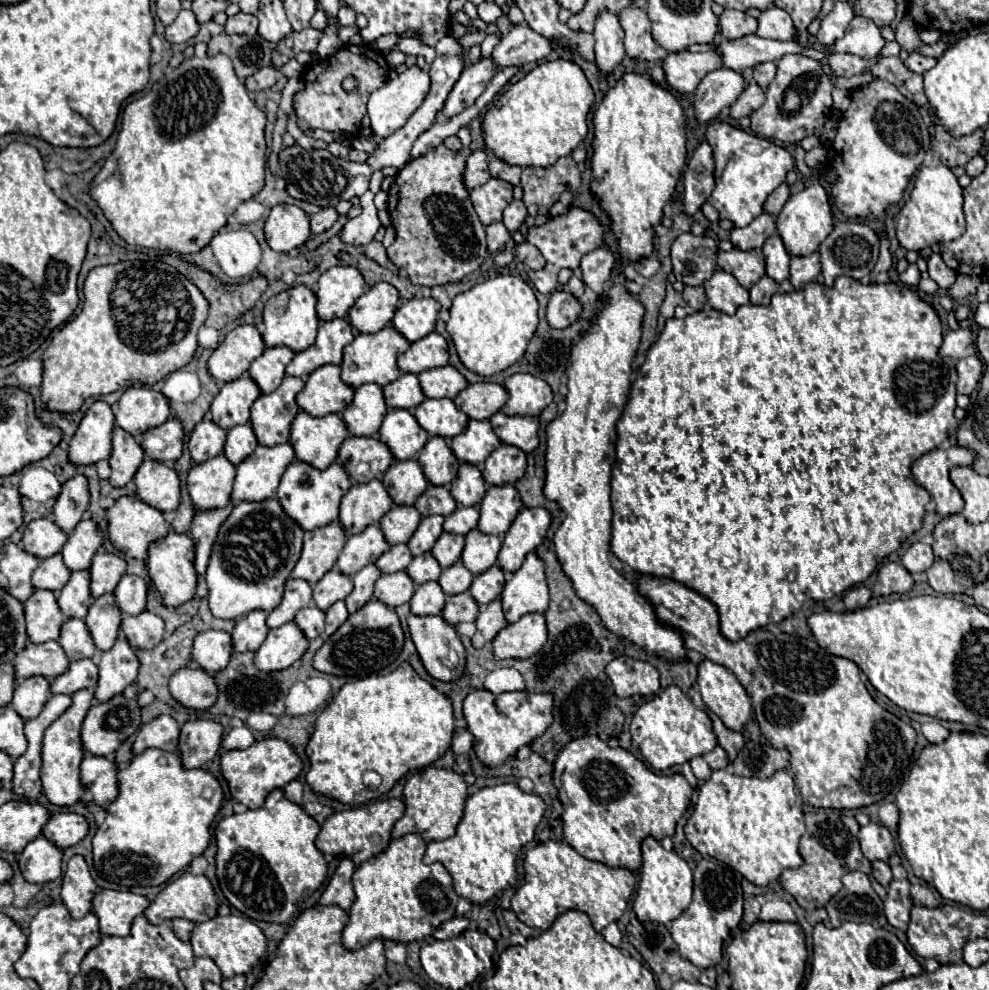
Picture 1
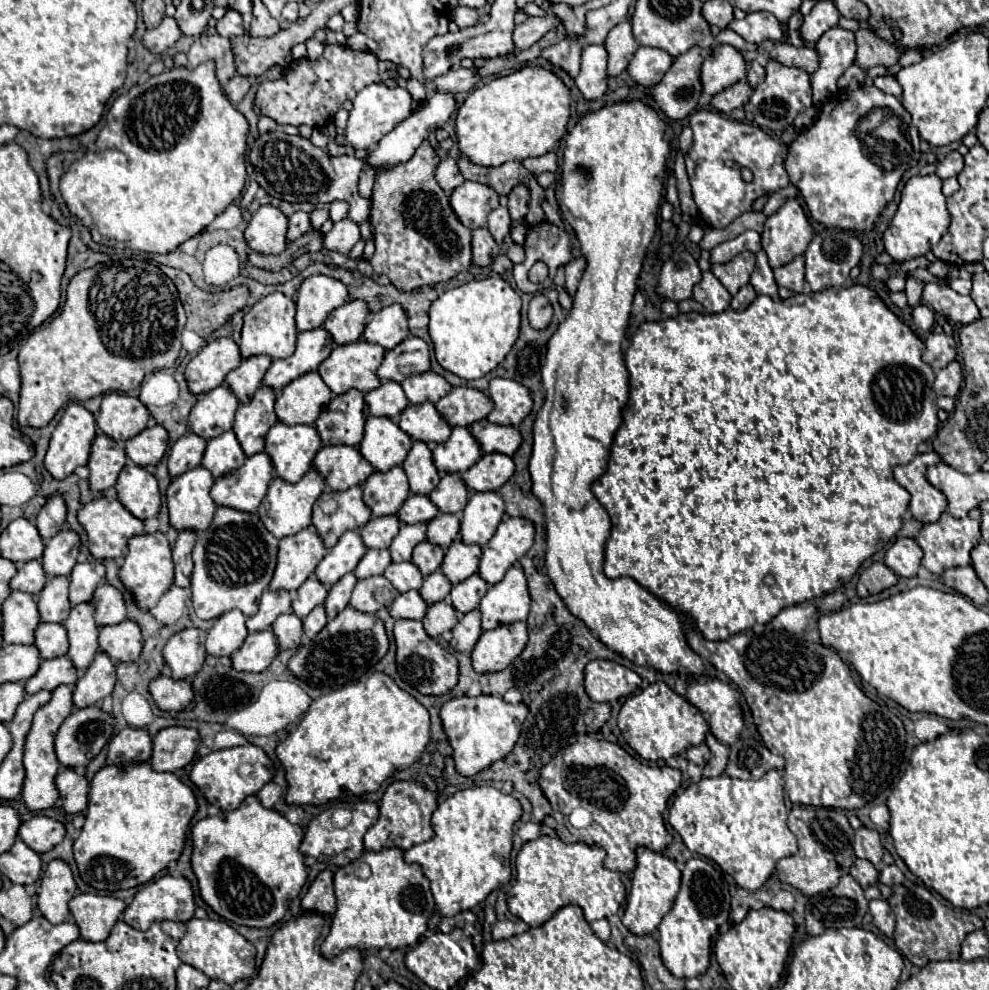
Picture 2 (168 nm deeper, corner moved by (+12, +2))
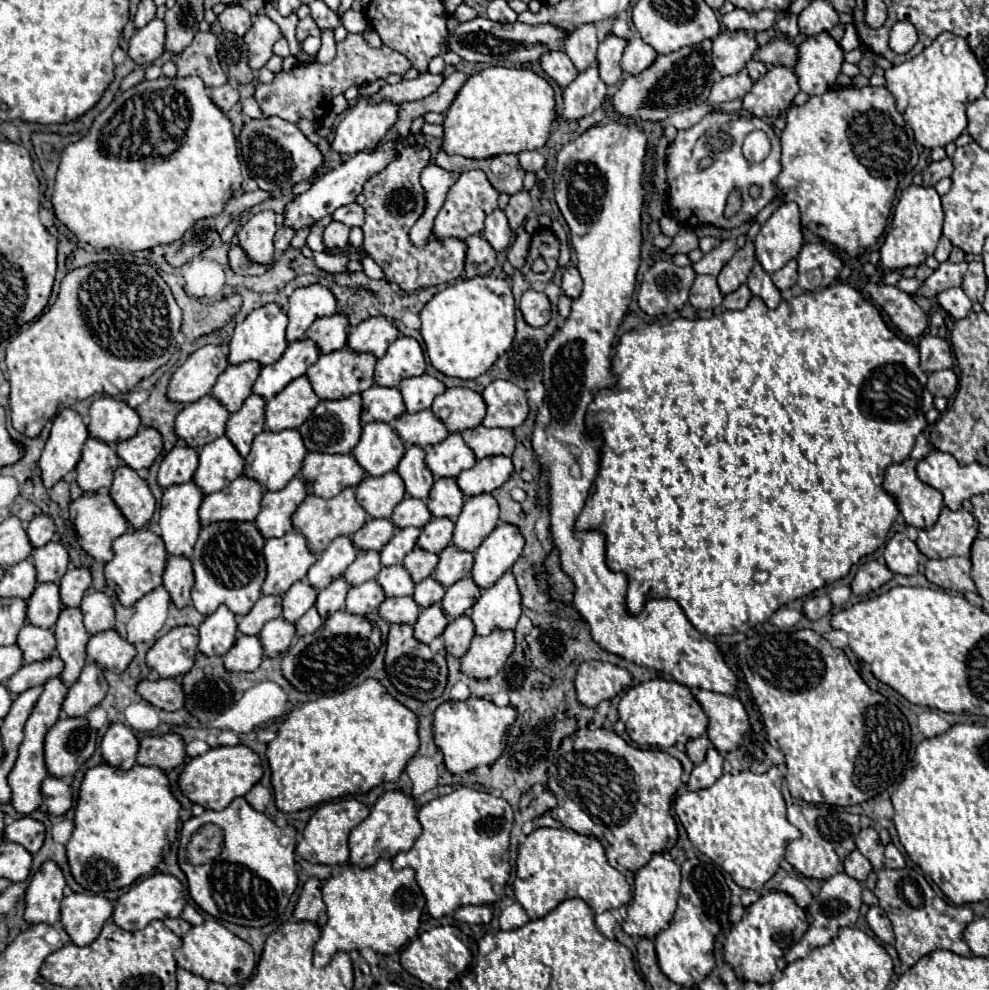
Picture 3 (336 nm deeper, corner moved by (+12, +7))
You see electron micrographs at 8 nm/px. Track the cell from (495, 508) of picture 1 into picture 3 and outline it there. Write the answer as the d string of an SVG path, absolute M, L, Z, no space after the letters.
M480 493L466 499L460 517L456 519L452 543L462 551L476 551L480 543L498 525L498 501L492 493Z

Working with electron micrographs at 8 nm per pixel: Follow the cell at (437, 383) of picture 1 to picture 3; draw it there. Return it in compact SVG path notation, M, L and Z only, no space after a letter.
M428 373L418 375L418 377L408 377L400 383L400 393L404 397L408 413L428 409L432 405L434 397L444 393L444 391L446 391L444 383Z

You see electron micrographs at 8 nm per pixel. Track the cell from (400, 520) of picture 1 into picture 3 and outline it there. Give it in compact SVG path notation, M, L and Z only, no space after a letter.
M368 519L362 529L352 535L352 543L358 549L380 551L394 535L394 523L390 519Z

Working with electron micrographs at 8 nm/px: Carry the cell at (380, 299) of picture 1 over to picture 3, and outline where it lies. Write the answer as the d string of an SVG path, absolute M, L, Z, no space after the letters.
M334 313L330 317L316 319L308 327L306 335L308 339L316 339L316 343L320 343L320 353L328 353L328 351L338 351L346 345L348 331L350 331L348 315Z

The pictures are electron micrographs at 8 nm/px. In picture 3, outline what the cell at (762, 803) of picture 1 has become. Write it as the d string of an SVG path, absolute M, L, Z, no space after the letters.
M776 767L756 775L724 773L712 787L682 791L674 799L674 811L684 825L692 845L732 875L744 889L760 889L780 869L786 845L800 837L800 831L786 819L782 797L782 775Z

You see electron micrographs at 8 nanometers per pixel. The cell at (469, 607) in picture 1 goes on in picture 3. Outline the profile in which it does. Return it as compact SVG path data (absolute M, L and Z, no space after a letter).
M436 603L436 605L430 605L420 611L420 617L414 625L414 635L418 641L430 643L434 637L442 635L446 625L448 625L448 617L442 611L442 607Z

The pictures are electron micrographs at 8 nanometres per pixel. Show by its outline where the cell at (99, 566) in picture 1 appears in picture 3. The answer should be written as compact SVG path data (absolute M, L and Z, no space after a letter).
M70 567L60 581L60 595L66 607L78 607L86 589L92 585L92 573L86 567Z

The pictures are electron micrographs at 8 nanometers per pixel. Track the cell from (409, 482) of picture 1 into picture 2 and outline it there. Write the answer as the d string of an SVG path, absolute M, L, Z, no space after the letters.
M394 466L388 472L374 472L362 492L362 500L372 510L372 516L394 516L408 498L410 488L404 470Z

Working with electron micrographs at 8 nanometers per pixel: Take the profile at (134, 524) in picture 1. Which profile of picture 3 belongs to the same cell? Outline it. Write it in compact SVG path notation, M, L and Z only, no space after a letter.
M86 493L84 497L72 501L70 503L70 519L72 519L72 525L76 529L78 543L82 545L82 549L88 555L92 555L94 559L104 561L104 563L114 557L112 541L130 529L126 517L122 515L122 511L116 507L116 503L112 501L112 497L108 493Z

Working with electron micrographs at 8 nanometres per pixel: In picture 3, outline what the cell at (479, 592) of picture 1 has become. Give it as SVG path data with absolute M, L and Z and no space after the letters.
M464 577L460 581L456 581L454 585L450 585L446 589L446 595L442 599L442 609L448 617L460 617L466 615L468 609L472 609L474 601L482 595L480 587L474 583L472 577Z

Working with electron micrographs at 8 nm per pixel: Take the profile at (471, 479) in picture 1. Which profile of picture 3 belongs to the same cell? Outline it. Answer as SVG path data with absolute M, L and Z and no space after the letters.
M442 477L442 479L436 479L434 487L430 489L430 497L426 505L434 517L450 517L454 521L462 511L464 493L460 491L456 479Z

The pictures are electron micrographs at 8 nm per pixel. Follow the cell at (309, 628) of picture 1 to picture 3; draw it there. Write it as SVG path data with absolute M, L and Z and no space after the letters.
M276 617L276 619L268 621L260 631L264 653L268 657L282 655L290 647L294 637L296 637L296 627L294 627L294 623L286 621L284 617Z

